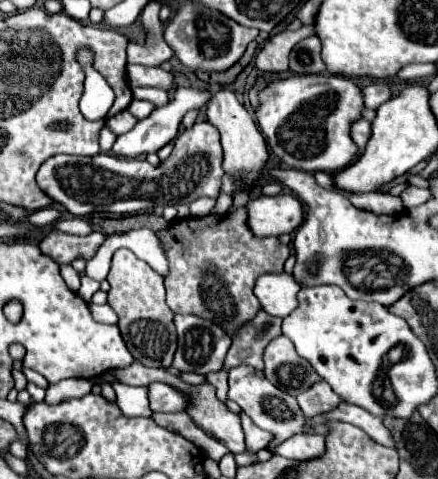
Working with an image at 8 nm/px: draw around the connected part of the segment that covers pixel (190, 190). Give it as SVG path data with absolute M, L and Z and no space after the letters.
M207 120L195 122L193 128L181 132L175 138L171 156L159 166L147 164L147 160L121 158L109 154L97 156L53 156L37 172L37 182L57 204L75 216L87 216L93 212L111 214L139 214L153 210L153 206L189 204L201 196L217 198L223 178L223 150L219 142L219 130Z

